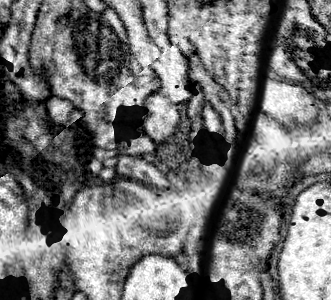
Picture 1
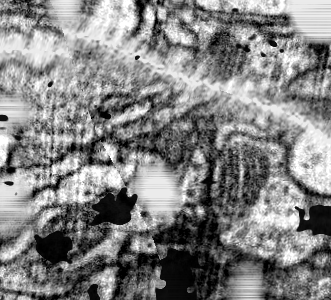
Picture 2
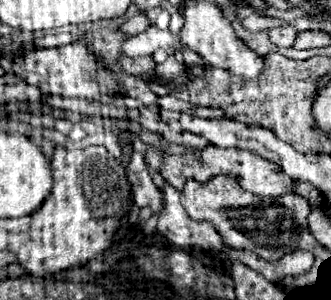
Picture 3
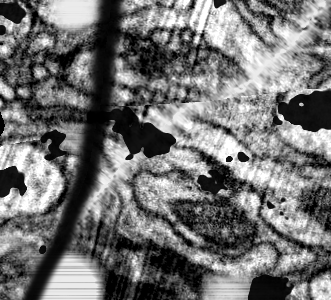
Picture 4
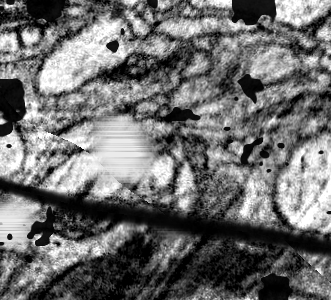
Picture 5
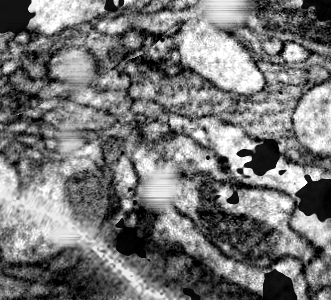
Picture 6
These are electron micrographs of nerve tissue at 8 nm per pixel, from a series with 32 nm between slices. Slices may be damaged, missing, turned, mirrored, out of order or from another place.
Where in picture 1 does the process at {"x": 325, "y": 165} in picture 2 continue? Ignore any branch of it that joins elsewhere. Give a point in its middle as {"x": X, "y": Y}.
{"x": 158, "y": 299}

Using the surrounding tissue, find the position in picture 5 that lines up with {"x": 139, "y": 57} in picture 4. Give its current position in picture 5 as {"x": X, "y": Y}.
{"x": 167, "y": 81}

